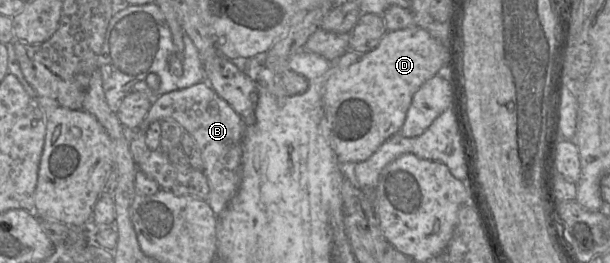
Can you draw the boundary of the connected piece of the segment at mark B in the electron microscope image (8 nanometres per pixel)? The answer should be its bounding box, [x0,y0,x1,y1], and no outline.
[144,80,247,216]

